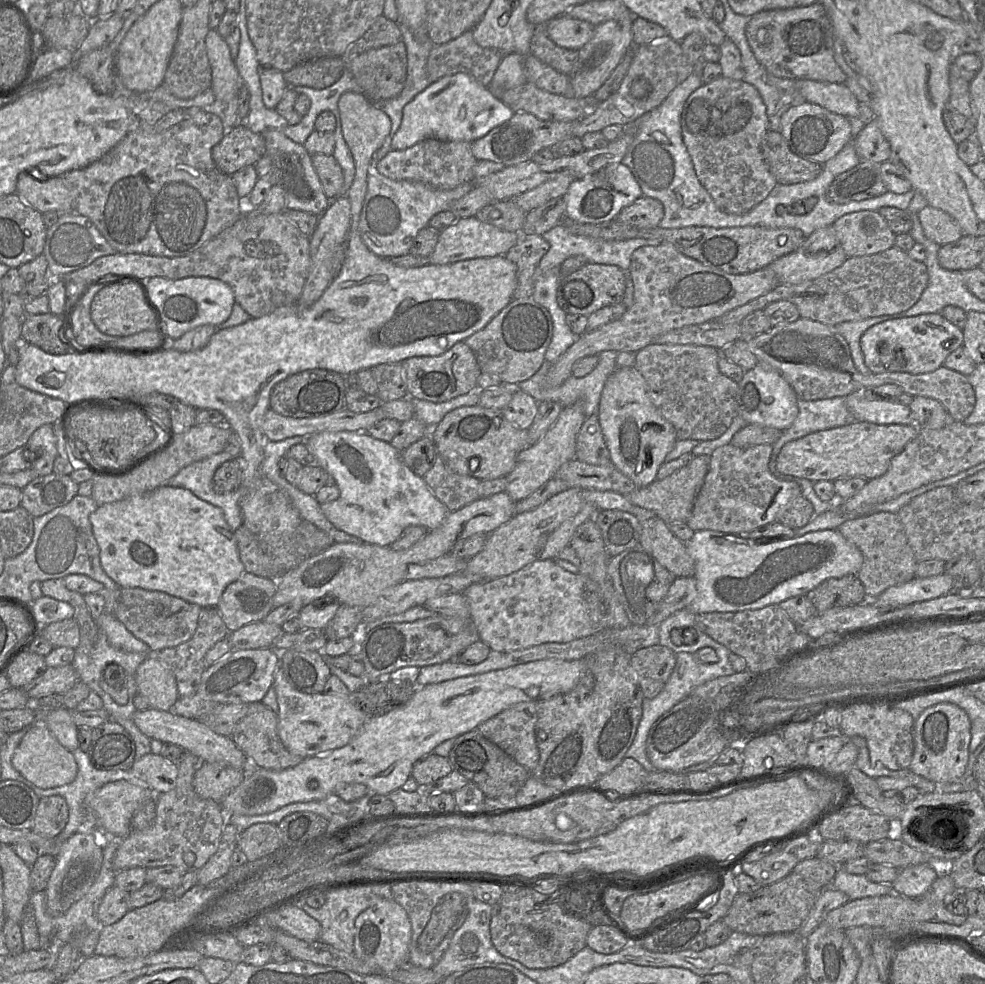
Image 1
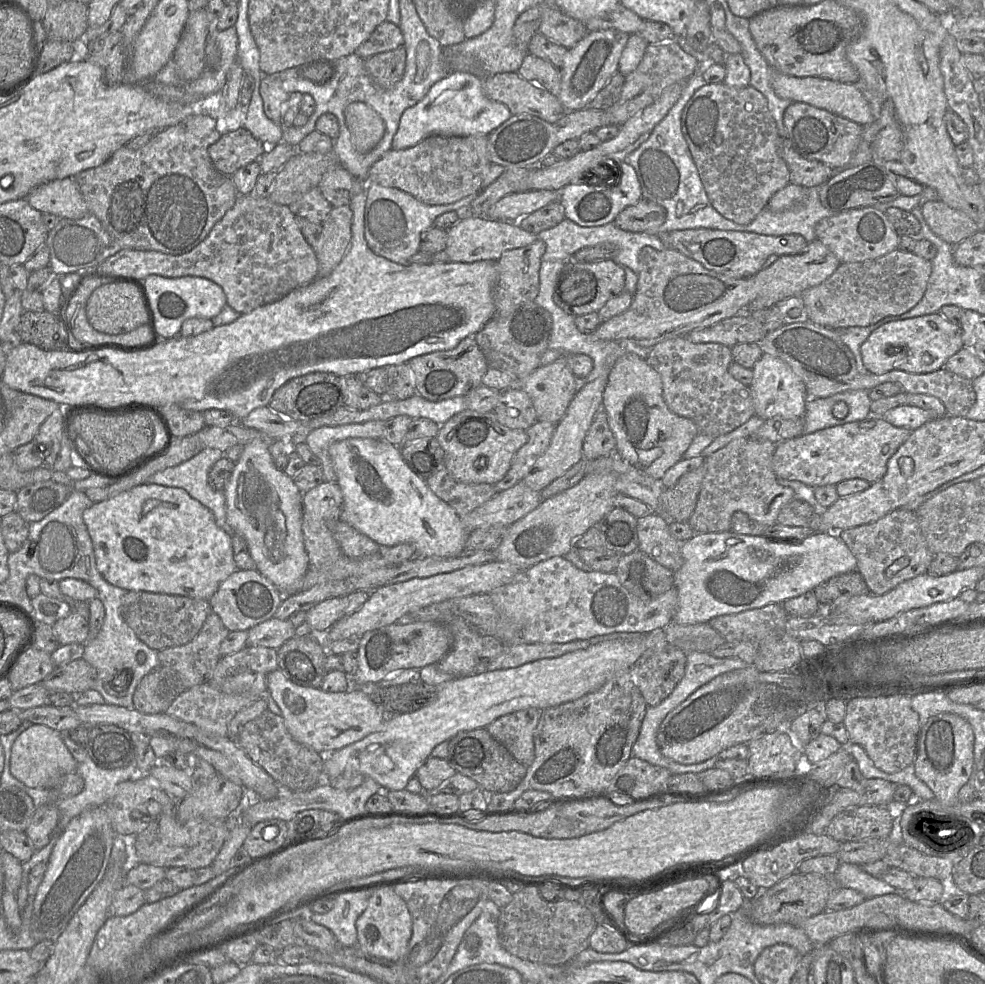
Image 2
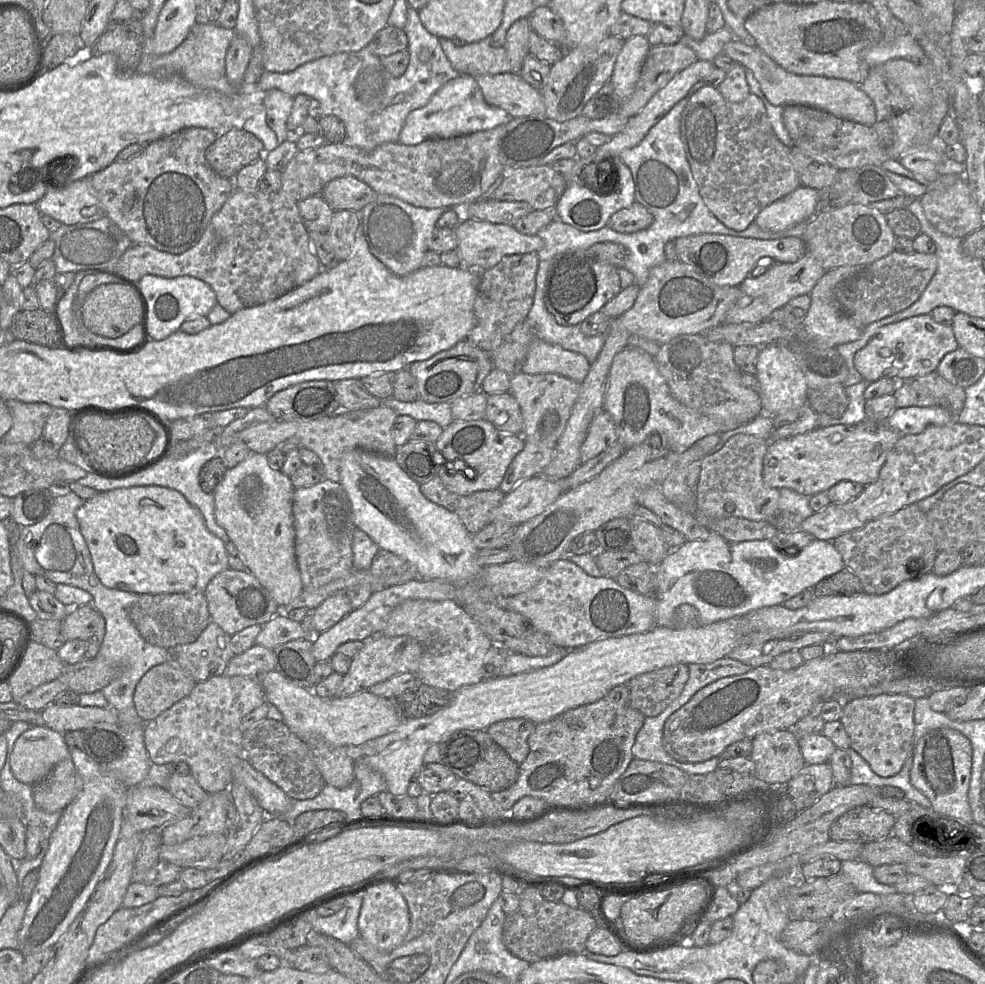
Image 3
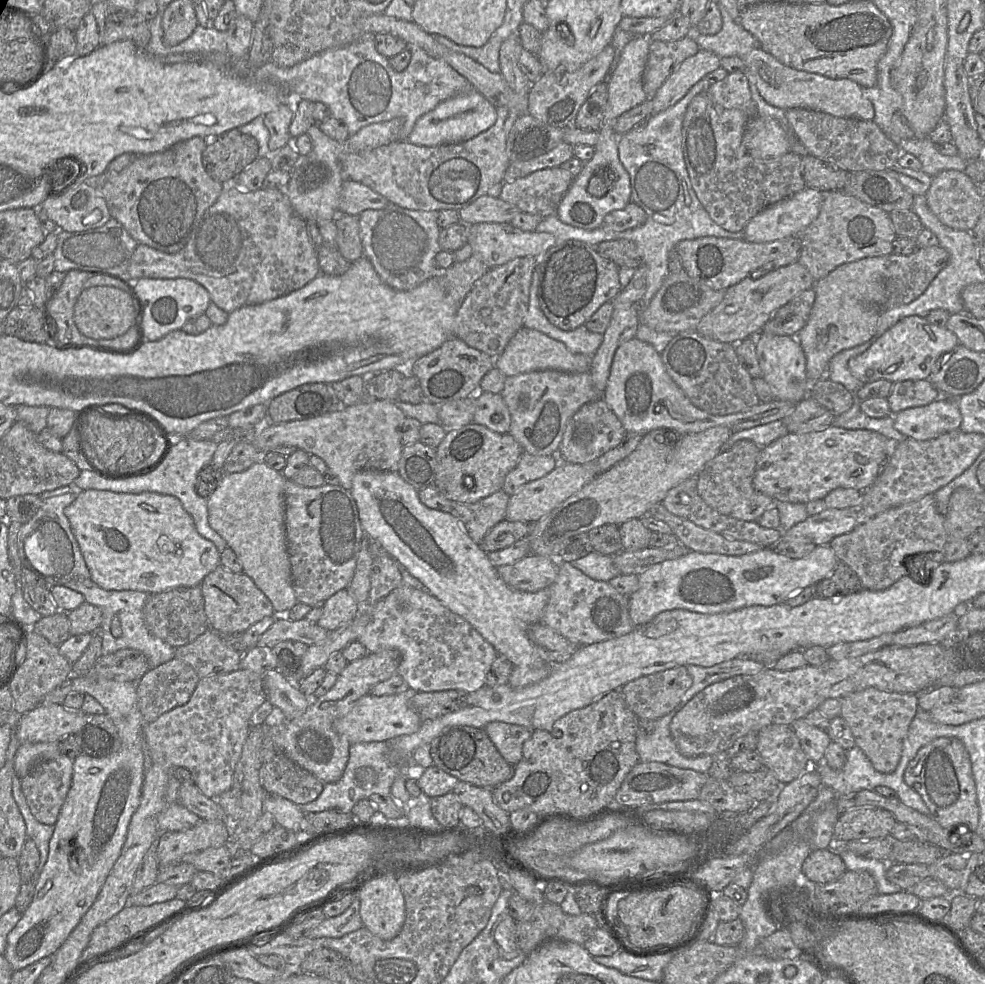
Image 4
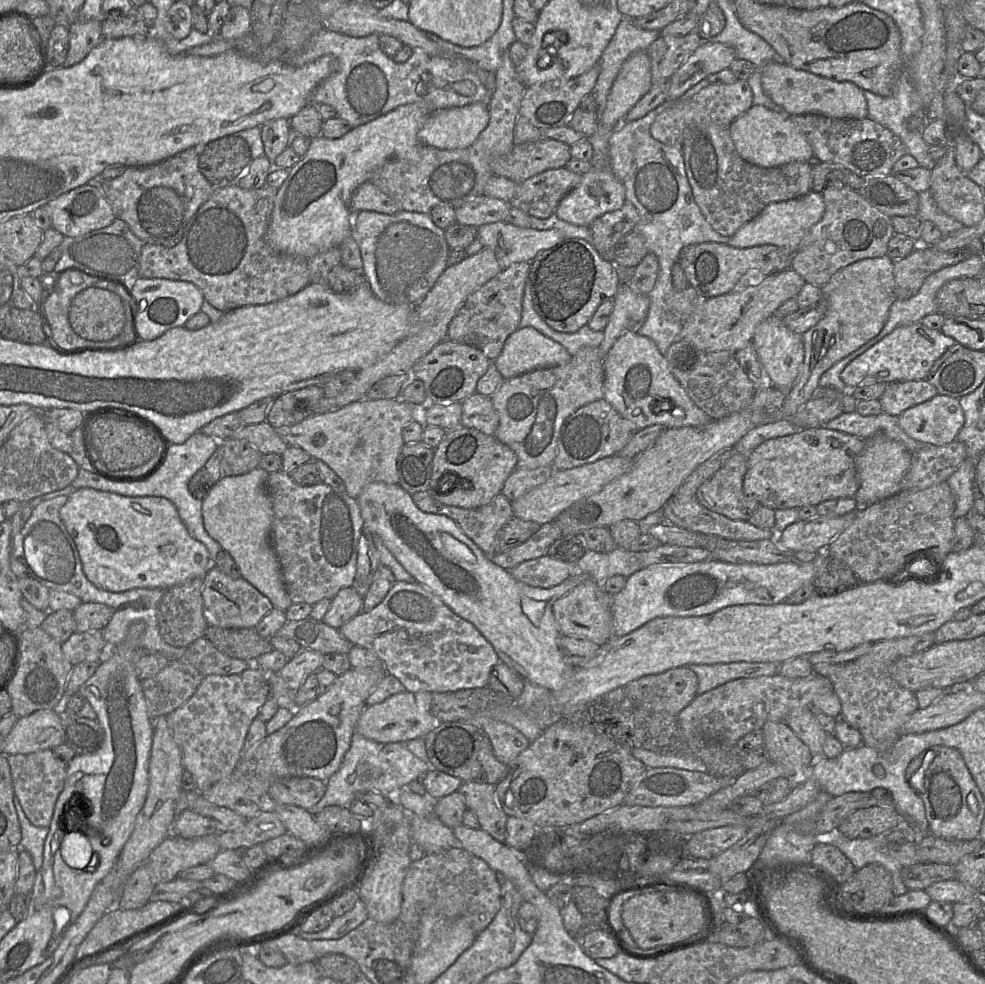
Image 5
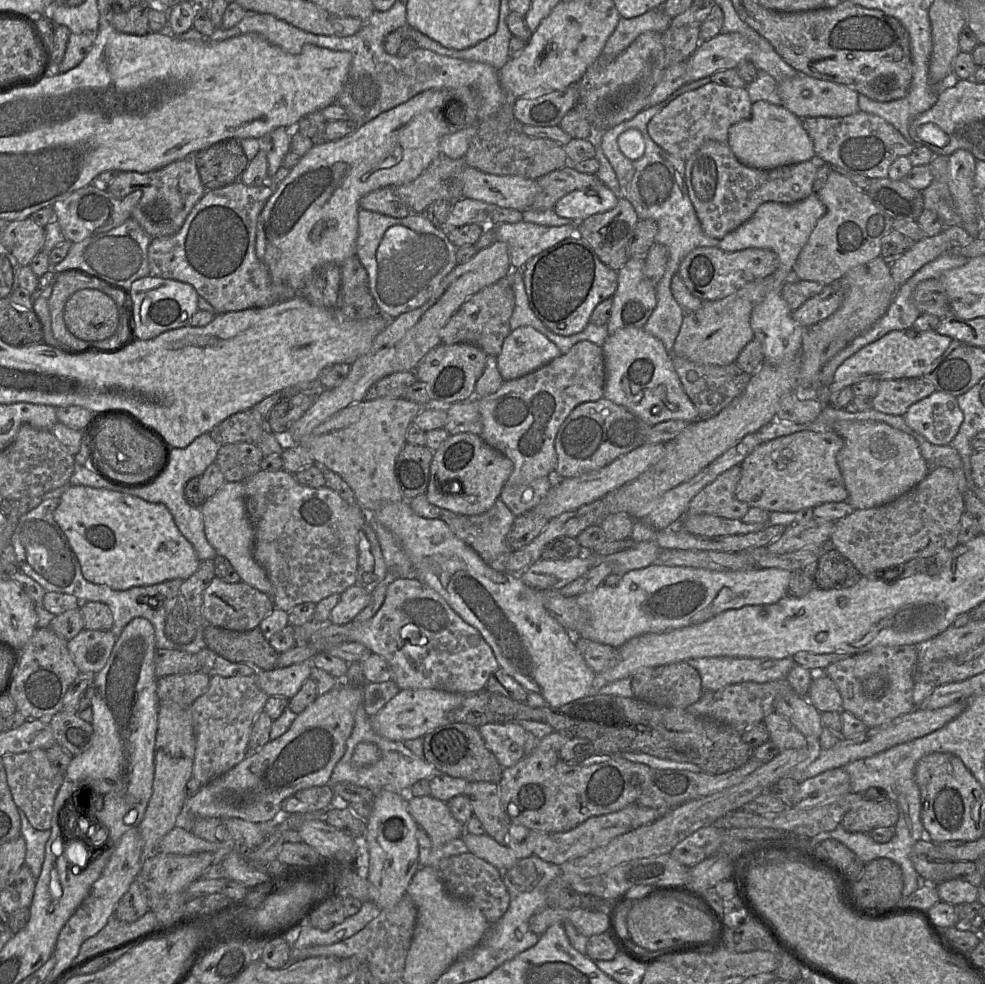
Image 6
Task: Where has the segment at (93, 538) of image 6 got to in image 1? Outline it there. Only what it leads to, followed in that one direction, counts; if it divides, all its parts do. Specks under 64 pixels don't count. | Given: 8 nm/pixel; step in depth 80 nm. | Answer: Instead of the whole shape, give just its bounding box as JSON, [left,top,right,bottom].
[90,485,245,608]

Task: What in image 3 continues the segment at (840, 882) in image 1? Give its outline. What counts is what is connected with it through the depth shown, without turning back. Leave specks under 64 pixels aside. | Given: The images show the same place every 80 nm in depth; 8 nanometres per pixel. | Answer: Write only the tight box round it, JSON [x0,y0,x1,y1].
[840,860,897,895]

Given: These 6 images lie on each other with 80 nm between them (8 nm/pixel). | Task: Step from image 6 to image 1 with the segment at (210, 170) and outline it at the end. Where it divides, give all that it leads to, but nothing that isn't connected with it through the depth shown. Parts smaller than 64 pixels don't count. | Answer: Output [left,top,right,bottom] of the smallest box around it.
[211,125,265,176]

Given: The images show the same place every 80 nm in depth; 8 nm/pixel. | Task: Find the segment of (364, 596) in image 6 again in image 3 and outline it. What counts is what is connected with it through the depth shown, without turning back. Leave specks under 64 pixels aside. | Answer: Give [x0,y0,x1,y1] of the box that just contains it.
[312,592,353,634]

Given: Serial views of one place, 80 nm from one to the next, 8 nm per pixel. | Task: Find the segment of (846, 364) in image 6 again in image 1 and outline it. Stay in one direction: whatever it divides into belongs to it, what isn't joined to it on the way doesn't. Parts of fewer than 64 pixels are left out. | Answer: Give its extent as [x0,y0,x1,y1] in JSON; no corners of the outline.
[860,313,963,374]

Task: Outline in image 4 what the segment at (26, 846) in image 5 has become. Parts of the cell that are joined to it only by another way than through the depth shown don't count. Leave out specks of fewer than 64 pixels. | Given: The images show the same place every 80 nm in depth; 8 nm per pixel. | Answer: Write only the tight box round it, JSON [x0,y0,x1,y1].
[12,775,54,883]

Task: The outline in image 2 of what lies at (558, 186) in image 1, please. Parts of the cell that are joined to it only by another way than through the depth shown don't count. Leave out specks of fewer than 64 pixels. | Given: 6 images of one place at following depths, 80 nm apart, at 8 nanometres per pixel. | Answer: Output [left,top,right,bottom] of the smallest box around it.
[486,190,560,222]

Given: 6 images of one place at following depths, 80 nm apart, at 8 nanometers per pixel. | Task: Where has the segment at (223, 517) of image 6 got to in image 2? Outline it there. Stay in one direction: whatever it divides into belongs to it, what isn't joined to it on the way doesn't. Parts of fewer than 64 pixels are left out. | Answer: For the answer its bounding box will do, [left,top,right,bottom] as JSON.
[223,434,309,596]

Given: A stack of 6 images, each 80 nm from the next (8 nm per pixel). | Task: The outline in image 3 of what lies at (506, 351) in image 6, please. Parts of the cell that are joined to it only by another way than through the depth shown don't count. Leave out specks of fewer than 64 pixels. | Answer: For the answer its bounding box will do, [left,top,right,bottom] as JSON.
[521,338,591,383]

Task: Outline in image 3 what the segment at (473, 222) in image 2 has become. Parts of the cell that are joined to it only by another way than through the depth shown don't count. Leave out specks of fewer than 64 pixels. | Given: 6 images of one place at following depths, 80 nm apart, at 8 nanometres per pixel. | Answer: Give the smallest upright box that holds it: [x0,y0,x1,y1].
[455,219,544,270]

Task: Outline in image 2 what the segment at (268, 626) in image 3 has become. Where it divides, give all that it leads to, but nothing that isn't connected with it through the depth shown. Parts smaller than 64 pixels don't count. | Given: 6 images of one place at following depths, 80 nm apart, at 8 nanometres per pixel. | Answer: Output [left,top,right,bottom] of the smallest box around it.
[247,617,296,649]

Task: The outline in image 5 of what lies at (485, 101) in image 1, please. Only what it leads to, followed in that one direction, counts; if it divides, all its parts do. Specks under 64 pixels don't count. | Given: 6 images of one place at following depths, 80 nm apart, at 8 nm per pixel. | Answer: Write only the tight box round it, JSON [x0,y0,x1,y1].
[418,103,489,150]

